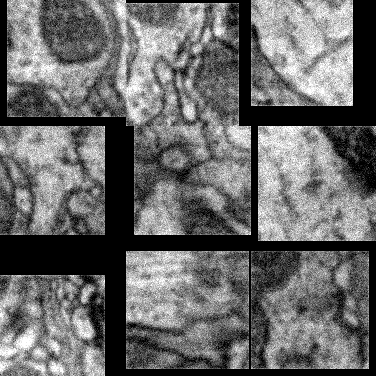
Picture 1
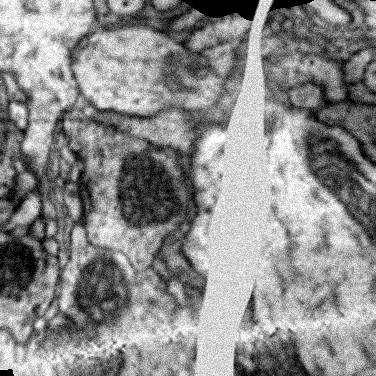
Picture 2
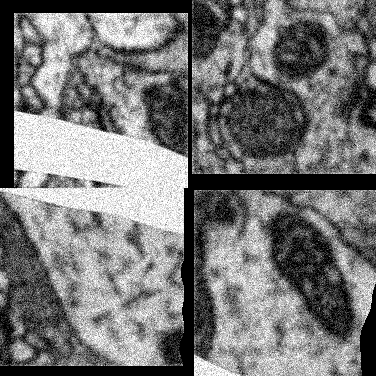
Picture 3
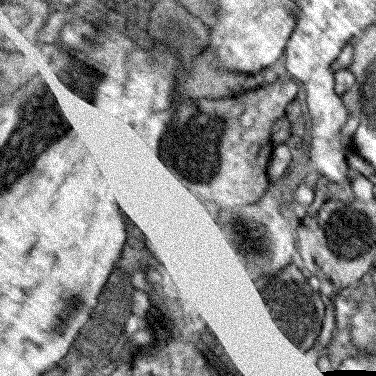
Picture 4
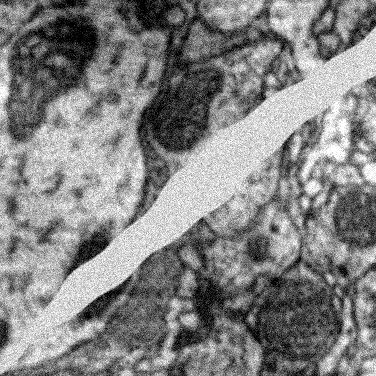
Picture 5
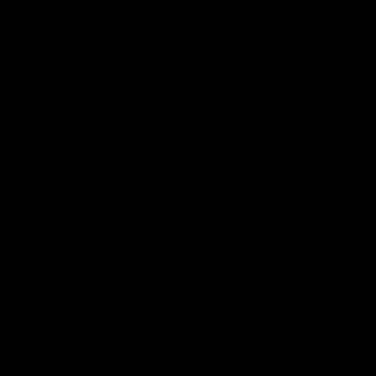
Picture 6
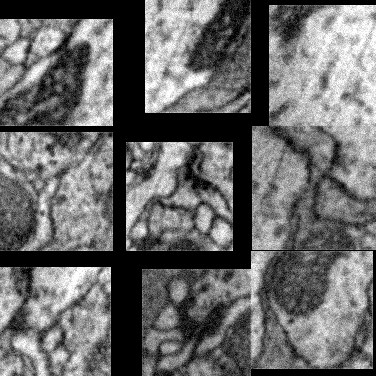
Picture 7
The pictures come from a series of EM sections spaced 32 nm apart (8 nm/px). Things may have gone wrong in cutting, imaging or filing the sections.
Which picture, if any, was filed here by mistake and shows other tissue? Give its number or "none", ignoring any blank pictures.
none

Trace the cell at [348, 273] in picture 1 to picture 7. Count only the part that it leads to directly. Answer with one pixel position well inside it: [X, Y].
[169, 317]

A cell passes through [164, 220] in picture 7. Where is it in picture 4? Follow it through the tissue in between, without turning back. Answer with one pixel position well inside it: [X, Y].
[343, 192]

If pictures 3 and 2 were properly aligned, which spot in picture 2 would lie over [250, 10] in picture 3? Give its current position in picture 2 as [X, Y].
[64, 245]

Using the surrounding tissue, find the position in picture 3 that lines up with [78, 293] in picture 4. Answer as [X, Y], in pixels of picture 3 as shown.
[53, 249]

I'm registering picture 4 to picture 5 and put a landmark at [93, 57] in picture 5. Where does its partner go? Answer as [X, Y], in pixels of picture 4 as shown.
[103, 84]

